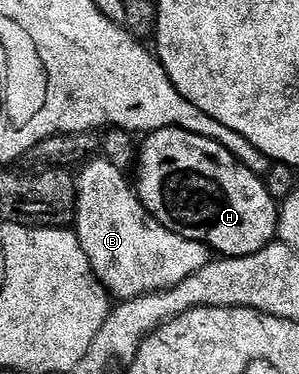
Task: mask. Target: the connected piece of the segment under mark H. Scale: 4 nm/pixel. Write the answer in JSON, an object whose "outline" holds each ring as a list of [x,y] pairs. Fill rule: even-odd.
{"outline":[[[176,126],[154,130],[142,139],[137,150],[137,193],[143,207],[165,228],[185,236],[189,240],[204,242],[216,255],[224,258],[253,256],[261,248],[276,241],[279,233],[279,208],[273,196],[269,196],[267,183],[241,164],[221,144],[193,132],[185,132]]]}

